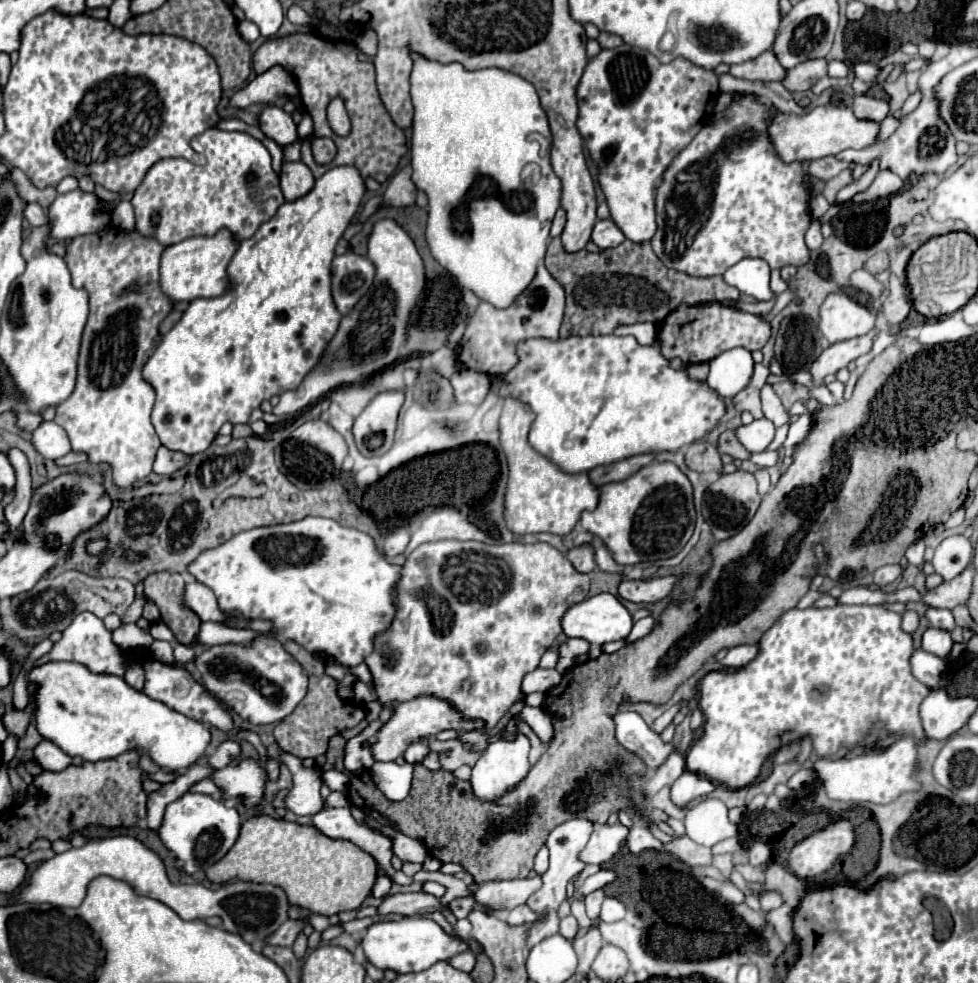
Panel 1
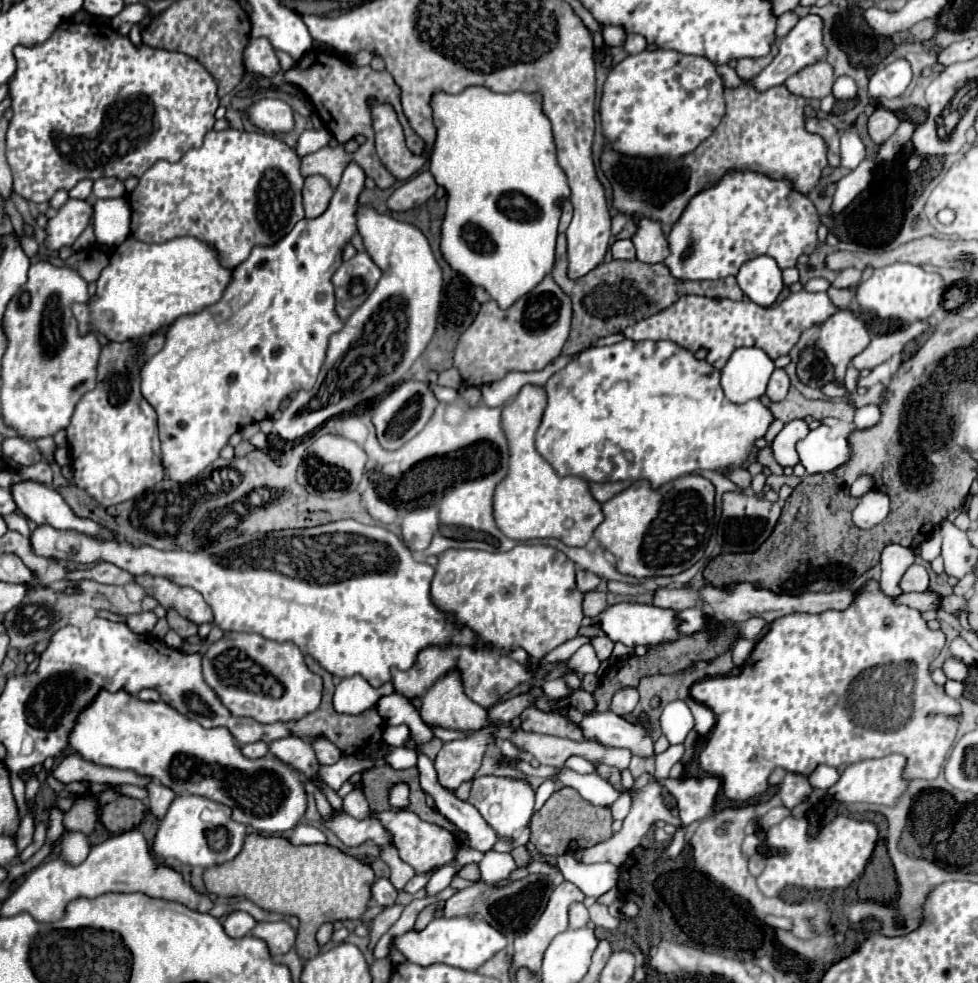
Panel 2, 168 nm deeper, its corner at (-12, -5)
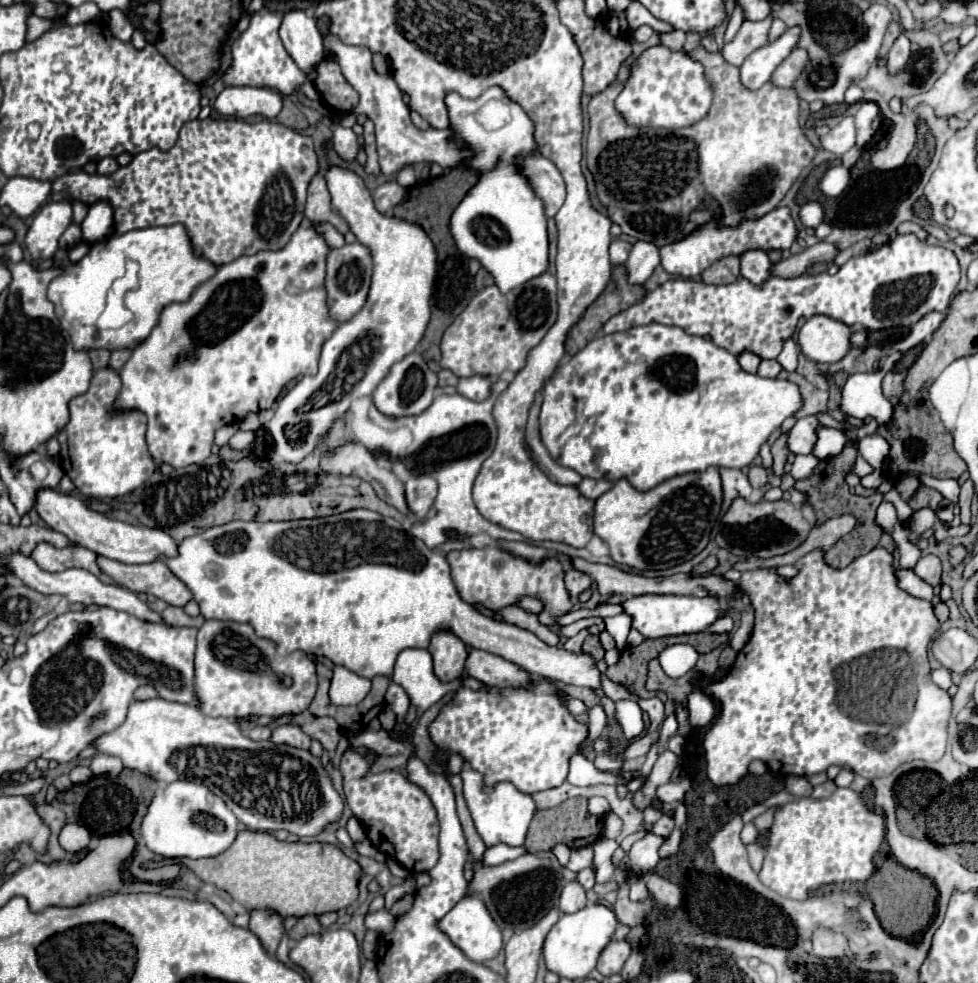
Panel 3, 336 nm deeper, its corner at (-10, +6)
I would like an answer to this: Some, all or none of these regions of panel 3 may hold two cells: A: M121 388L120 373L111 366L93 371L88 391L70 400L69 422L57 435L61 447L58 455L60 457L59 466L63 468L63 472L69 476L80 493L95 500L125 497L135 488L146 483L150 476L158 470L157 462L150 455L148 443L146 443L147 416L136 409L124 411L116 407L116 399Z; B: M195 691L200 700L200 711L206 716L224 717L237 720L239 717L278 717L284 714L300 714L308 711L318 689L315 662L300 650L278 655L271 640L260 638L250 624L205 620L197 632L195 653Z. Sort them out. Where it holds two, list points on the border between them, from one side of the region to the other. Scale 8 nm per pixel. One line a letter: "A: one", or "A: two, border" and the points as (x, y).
A: one
B: one

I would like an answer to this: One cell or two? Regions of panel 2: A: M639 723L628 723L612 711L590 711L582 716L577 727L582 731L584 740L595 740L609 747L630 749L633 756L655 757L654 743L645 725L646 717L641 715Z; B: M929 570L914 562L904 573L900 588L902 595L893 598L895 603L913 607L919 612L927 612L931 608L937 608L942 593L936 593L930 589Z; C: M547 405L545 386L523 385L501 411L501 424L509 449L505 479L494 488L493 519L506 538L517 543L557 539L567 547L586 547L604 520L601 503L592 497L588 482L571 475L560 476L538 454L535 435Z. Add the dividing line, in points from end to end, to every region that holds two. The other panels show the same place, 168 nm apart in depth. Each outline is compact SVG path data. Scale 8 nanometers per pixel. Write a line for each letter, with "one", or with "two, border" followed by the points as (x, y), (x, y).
A: one
B: two, border (930, 590), (916, 591), (902, 592)
C: one

